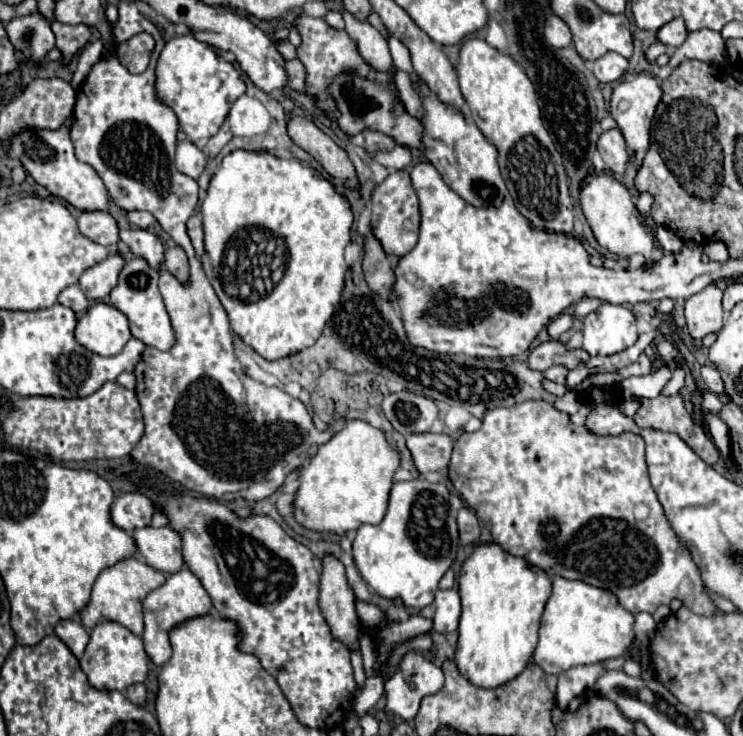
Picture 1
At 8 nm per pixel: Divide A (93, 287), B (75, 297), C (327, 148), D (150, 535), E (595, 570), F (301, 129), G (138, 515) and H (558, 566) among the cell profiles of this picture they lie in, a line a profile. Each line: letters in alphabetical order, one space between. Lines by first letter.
A
B
C F
D
E H
G

